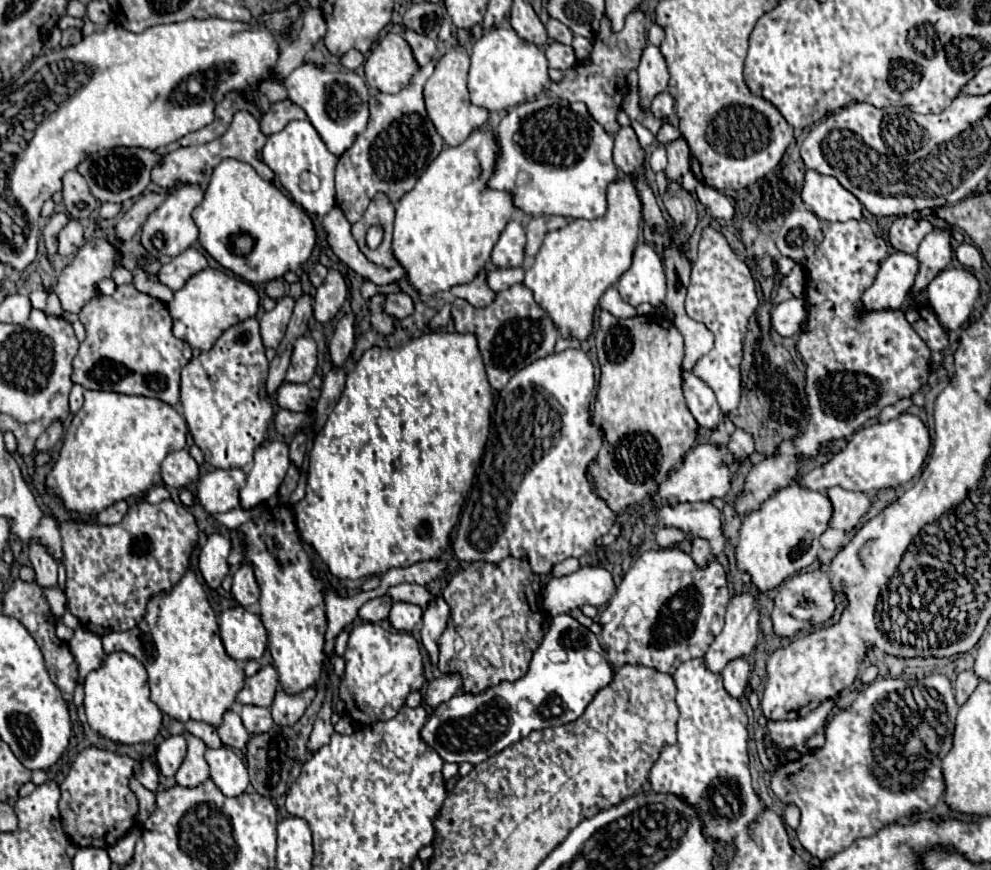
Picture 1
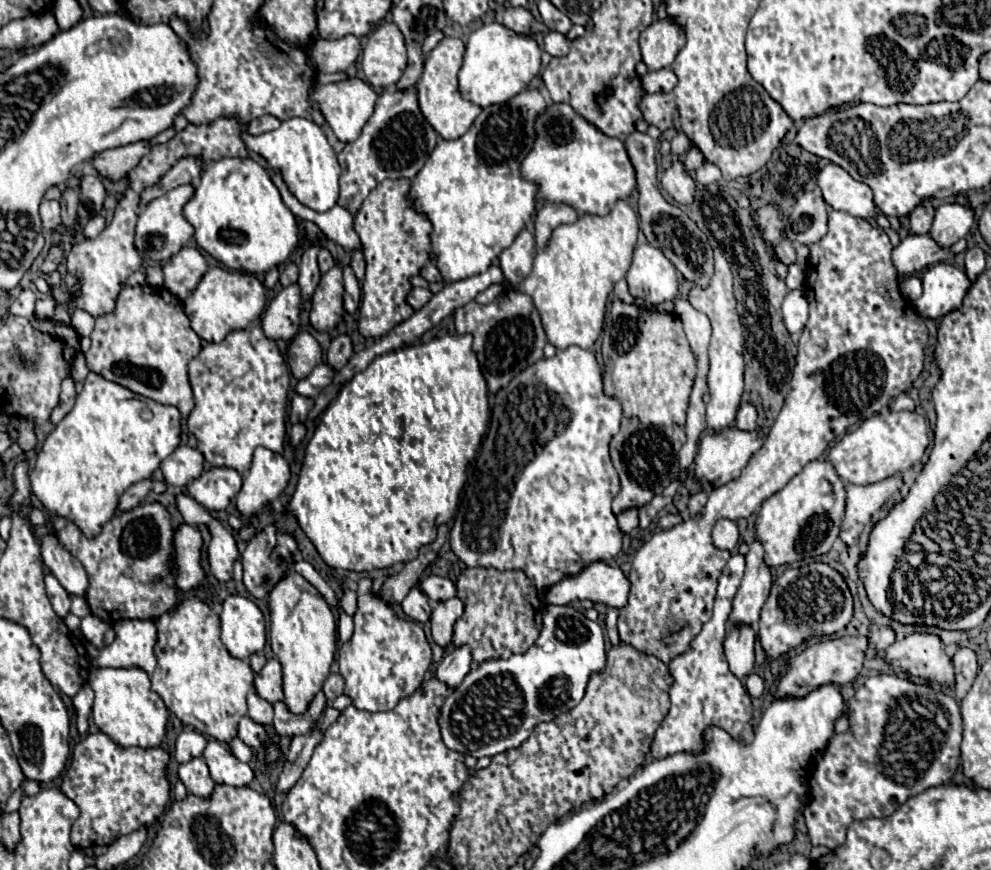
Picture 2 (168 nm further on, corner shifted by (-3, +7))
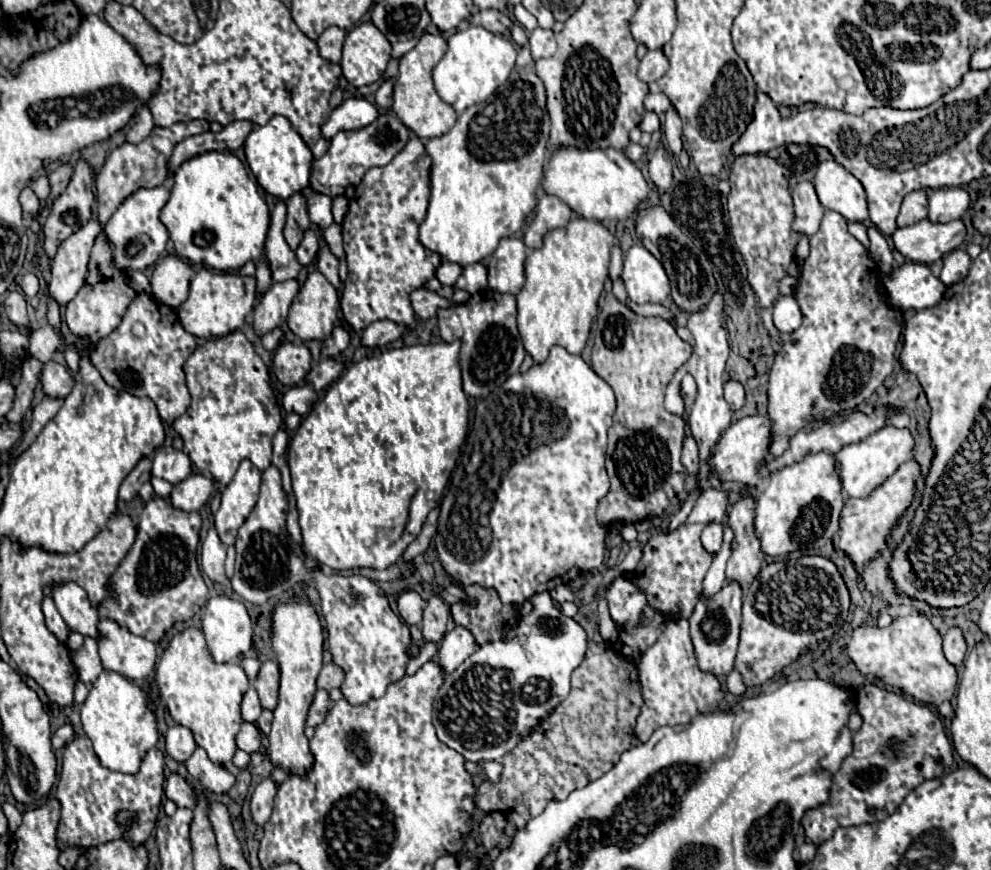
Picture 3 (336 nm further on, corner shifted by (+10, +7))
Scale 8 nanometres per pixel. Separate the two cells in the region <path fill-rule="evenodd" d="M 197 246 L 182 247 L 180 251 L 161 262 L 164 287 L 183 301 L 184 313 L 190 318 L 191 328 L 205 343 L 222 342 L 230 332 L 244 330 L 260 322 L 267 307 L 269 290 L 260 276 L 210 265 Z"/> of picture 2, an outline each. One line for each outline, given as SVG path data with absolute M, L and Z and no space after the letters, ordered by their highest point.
M185 245L169 260L161 262L164 287L180 301L186 300L211 266L207 261L197 246Z
M211 265L200 279L194 293L183 301L184 313L190 318L191 328L205 343L222 342L230 332L244 330L260 322L267 307L269 290L260 276Z

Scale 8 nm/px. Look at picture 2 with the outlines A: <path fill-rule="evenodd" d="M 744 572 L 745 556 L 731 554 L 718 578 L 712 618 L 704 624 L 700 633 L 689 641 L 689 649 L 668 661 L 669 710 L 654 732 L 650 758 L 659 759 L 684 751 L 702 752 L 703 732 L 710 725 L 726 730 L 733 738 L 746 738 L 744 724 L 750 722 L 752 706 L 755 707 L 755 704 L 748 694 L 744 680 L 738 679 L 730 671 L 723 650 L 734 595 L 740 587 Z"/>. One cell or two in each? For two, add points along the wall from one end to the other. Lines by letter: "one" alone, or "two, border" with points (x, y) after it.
A: one

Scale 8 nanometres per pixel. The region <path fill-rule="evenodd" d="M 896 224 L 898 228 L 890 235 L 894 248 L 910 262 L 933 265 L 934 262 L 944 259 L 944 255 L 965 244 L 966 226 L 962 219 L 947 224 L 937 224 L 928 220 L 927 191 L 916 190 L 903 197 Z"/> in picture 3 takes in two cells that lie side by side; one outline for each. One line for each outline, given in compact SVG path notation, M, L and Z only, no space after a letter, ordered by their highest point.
M916 190L903 197L896 220L897 227L903 228L925 219L928 219L927 191Z
M925 219L903 228L898 227L890 236L894 248L907 261L933 265L944 259L944 255L965 244L966 226L962 219L947 224Z

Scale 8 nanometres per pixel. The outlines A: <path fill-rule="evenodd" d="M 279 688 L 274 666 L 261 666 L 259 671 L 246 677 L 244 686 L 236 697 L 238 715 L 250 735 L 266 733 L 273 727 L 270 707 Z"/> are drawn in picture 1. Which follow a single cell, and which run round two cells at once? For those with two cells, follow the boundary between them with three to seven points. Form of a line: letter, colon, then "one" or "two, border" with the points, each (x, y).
A: two, border (239, 706), (242, 704), (257, 704), (269, 708)

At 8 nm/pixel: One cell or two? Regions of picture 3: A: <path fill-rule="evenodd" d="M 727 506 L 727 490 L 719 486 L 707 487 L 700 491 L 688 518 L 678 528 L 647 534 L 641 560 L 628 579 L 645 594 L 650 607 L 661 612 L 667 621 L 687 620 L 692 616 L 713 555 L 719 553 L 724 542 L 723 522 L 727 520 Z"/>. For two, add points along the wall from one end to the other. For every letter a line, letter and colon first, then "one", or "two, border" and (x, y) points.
A: two, border (722, 523), (709, 523), (701, 531), (699, 537), (701, 544), (713, 554)

